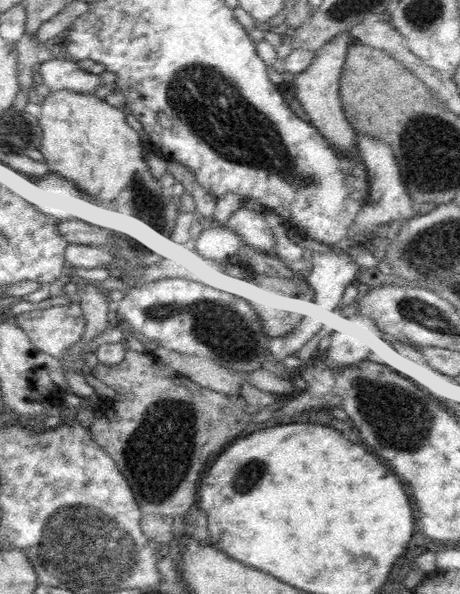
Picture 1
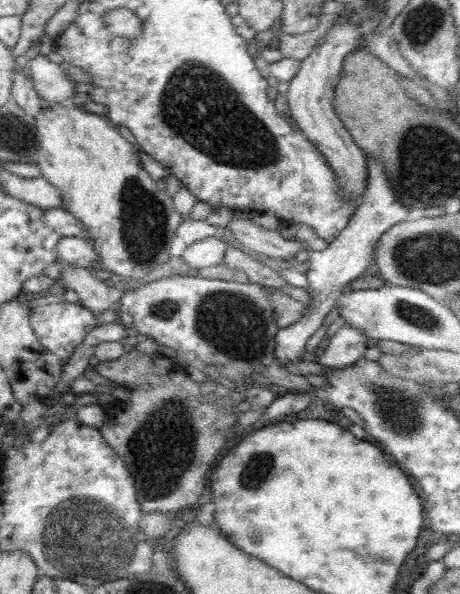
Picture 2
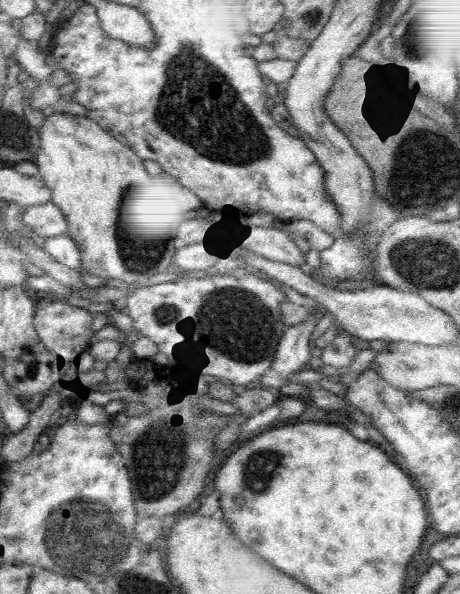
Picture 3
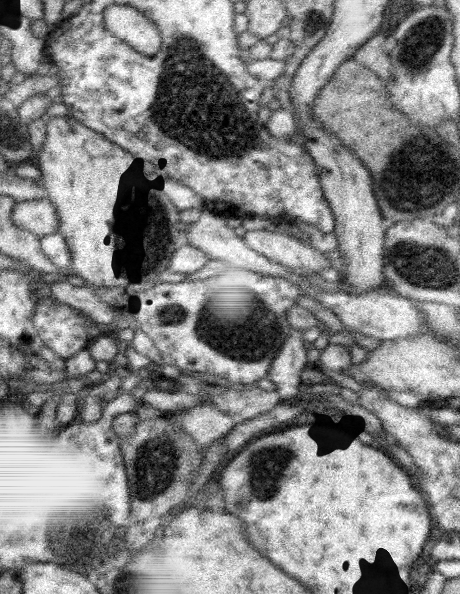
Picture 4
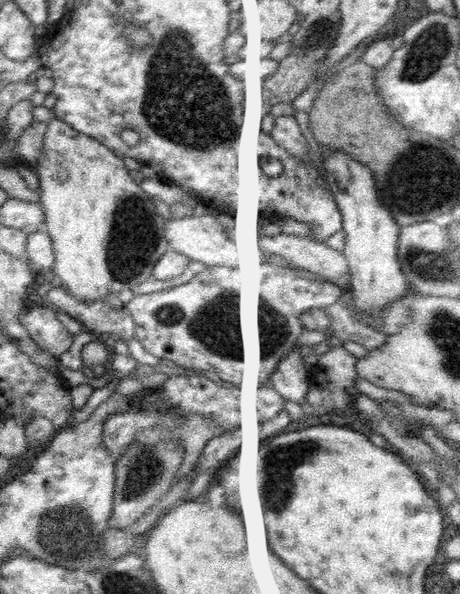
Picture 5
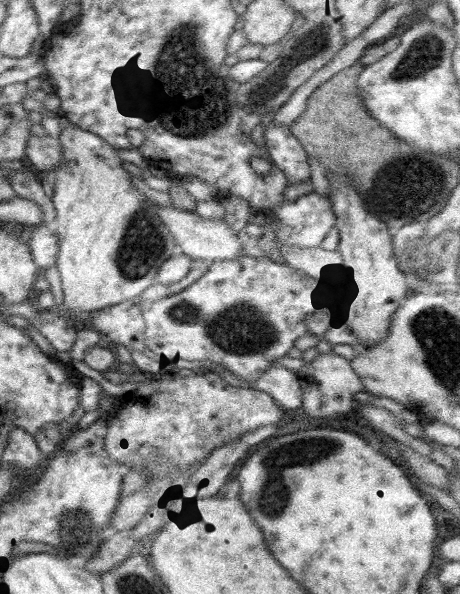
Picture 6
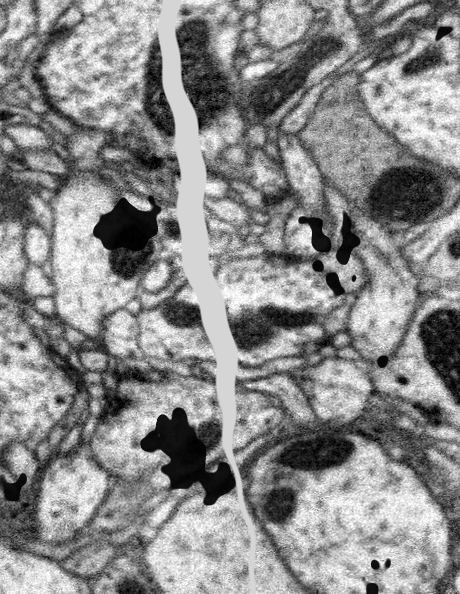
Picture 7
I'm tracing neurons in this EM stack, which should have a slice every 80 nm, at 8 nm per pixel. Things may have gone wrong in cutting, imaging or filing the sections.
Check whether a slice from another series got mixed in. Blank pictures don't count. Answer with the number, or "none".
none

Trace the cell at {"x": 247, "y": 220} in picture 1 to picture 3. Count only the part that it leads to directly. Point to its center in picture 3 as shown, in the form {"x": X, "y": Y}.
{"x": 273, "y": 245}

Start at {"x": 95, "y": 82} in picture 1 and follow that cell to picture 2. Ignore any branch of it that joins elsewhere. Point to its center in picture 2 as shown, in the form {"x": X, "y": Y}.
{"x": 52, "y": 87}

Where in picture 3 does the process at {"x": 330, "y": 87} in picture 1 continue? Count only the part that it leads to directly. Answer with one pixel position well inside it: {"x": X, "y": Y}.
{"x": 349, "y": 183}

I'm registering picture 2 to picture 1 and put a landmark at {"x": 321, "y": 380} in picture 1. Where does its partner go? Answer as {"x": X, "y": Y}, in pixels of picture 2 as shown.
{"x": 325, "y": 373}

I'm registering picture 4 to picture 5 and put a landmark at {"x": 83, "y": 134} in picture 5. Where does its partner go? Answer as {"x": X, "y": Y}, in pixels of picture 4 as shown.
{"x": 91, "y": 133}

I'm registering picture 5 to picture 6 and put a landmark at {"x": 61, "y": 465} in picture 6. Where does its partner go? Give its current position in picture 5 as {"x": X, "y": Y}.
{"x": 50, "y": 466}

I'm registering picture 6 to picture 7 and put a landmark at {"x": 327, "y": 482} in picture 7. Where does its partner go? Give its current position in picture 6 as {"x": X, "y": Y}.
{"x": 325, "y": 482}

